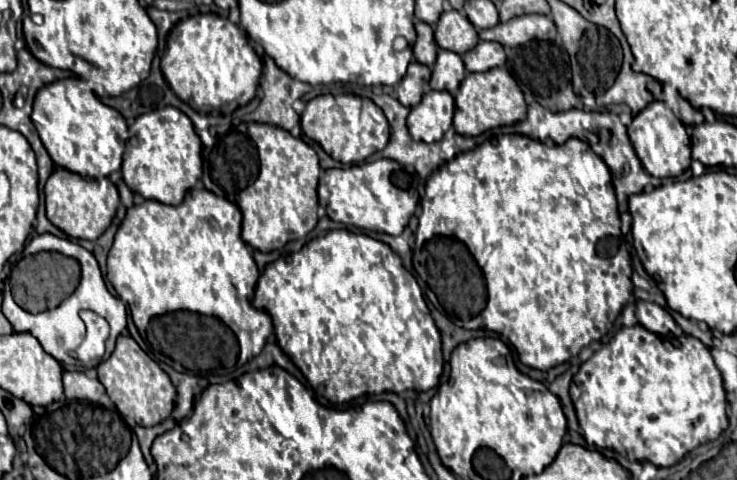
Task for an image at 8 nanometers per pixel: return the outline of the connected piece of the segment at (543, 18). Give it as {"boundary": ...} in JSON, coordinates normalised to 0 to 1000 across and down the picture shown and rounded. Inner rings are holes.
{"boundary":[[[707,31],[688,48],[650,65],[653,85],[674,85],[685,98],[701,98],[723,81],[750,81],[753,73],[753,48],[742,31]]]}

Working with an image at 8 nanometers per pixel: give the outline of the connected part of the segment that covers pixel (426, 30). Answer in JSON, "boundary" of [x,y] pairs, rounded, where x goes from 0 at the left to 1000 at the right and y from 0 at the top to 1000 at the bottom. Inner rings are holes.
{"boundary":[[[560,44],[563,48],[563,65],[566,65],[566,85],[560,94],[560,115],[569,131],[582,135],[582,144],[590,131],[593,119],[593,90],[588,81],[588,56],[574,48],[574,44]]]}

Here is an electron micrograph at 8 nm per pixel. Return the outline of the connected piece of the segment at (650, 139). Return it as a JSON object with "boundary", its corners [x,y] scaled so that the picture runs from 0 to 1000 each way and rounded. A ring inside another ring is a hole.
{"boundary":[[[897,210],[881,215],[853,260],[853,290],[872,348],[889,369],[921,369],[939,338],[938,290],[929,260]]]}

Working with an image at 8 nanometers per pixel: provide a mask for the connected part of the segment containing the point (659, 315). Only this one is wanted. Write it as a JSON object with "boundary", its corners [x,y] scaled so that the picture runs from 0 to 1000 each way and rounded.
{"boundary":[[[864,627],[862,656],[864,656],[864,669],[867,669],[875,685],[881,685],[883,694],[905,698],[905,694],[913,694],[913,690],[919,685],[919,673],[916,673],[916,665],[908,656],[908,648],[900,644],[900,640],[894,640],[891,631]]]}

